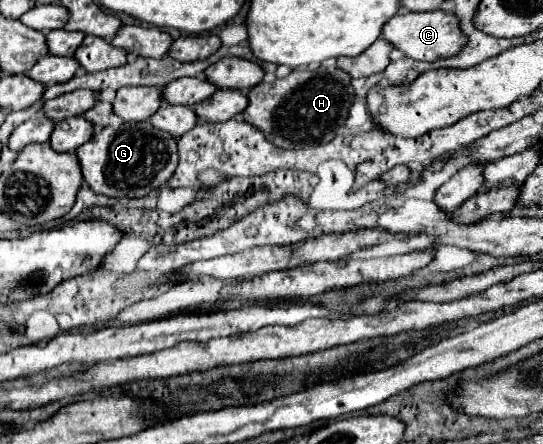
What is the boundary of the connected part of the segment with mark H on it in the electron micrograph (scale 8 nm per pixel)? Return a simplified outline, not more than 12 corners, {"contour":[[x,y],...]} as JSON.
{"contour":[[340,68],[292,70],[246,94],[278,148],[330,142],[354,98]]}

